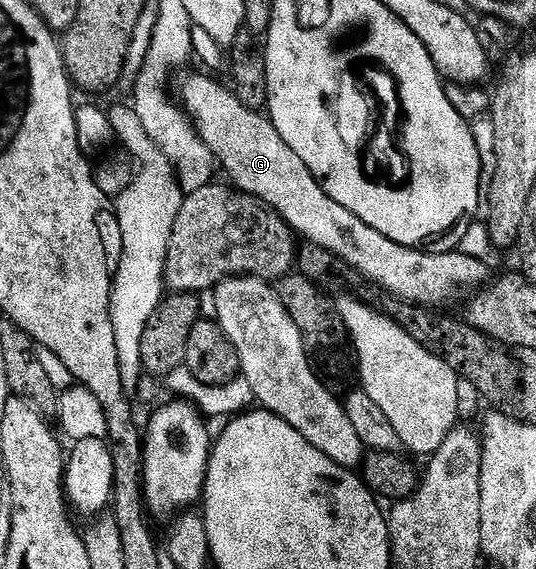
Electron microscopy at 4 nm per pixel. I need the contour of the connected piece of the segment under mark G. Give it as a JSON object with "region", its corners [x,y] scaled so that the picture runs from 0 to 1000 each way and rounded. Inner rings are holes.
{"region":[[[360,128],[340,146],[334,178],[353,211],[368,225],[368,236],[394,265],[410,302],[414,297],[440,330],[451,339],[481,346],[493,360],[502,362],[511,374],[521,376],[535,390],[549,411],[562,415],[563,409],[575,429],[593,431],[618,448],[625,448],[642,466],[649,466],[660,480],[692,496],[694,501],[705,501],[720,515],[731,515],[735,522],[746,522],[750,529],[763,529],[771,536],[830,540],[830,534],[843,525],[845,515],[860,515],[866,508],[888,510],[914,492],[910,469],[894,453],[881,452],[875,445],[860,445],[862,441],[817,445],[761,438],[707,413],[707,406],[685,399],[685,392],[655,378],[647,364],[632,364],[632,357],[625,357],[625,350],[612,346],[597,322],[584,313],[573,286],[565,286],[565,279],[558,279],[558,272],[535,257],[500,204],[487,200],[481,193],[453,188],[453,181],[446,181],[433,155],[420,151],[418,156],[409,144],[396,142],[375,128]]]}

